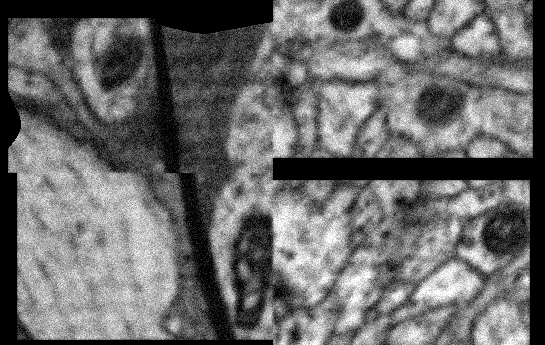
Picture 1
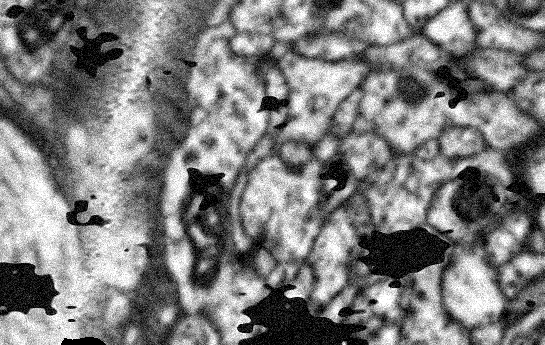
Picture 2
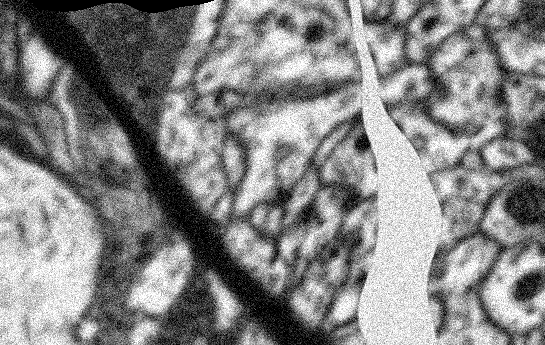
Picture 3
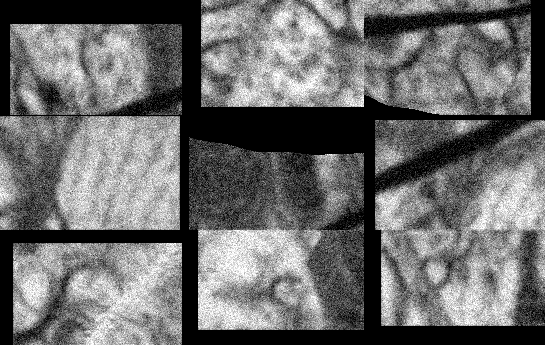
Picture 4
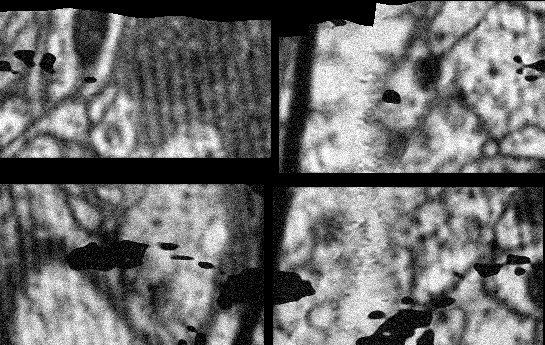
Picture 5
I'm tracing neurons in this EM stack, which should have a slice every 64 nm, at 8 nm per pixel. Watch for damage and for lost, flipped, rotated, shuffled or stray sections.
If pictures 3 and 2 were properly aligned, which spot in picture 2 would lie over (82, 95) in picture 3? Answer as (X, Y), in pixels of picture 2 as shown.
(72, 80)

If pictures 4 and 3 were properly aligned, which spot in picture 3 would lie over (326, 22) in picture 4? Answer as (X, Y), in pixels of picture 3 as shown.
(429, 53)

